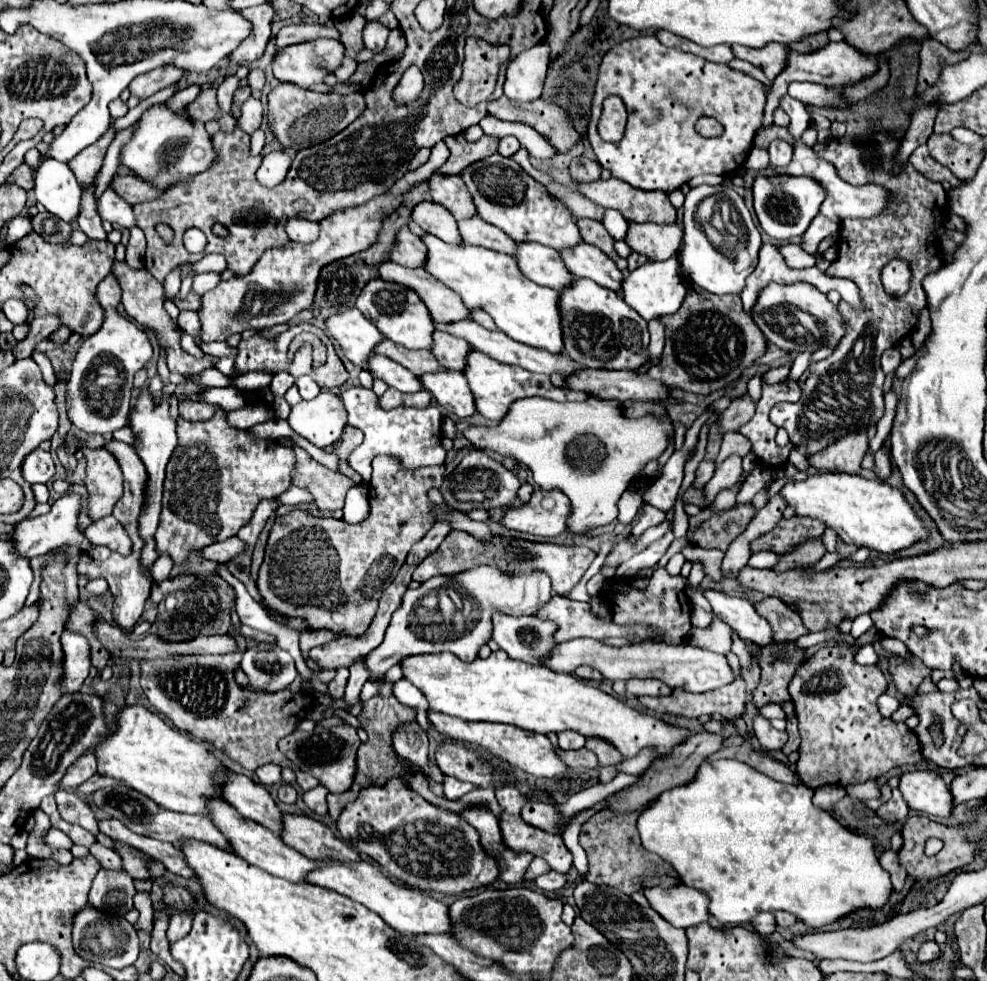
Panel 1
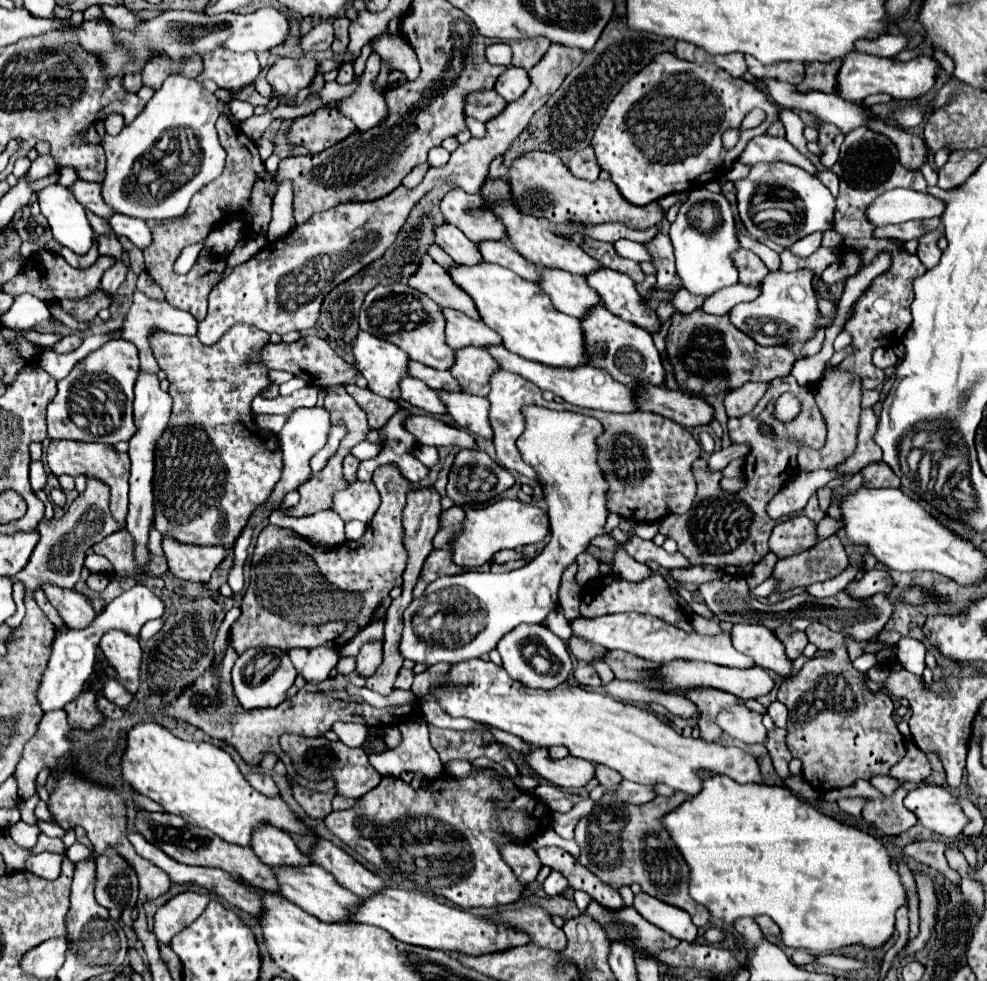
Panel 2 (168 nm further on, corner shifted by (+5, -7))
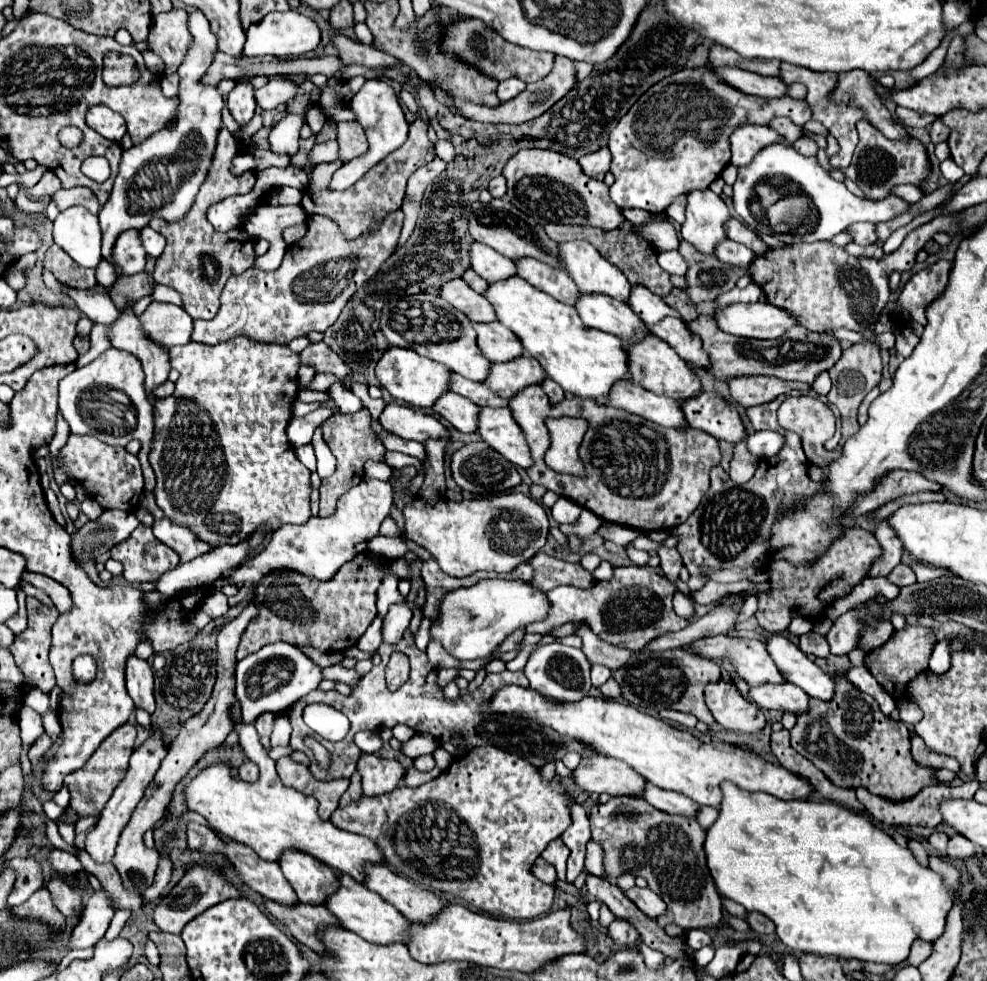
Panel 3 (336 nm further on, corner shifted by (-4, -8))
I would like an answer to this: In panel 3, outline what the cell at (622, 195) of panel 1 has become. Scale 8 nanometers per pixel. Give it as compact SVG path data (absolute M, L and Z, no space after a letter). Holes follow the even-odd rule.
M521 149L503 167L503 177L509 187L509 201L533 217L539 225L597 225L605 231L615 229L623 215L609 197L609 187L603 181L593 181L581 171L581 165L557 151L549 149Z

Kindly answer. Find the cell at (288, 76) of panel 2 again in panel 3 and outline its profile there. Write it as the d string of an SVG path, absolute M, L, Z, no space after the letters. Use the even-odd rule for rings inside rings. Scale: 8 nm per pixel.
M273 77L269 79L267 85L263 85L261 89L255 89L255 103L257 107L261 107L263 111L273 111L277 109L277 105L287 103L289 99L295 97L299 85L293 85L293 81L289 81L287 77Z

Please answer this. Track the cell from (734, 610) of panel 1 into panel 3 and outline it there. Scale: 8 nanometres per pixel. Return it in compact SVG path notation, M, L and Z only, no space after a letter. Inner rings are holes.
M775 635L767 641L767 649L789 683L801 687L809 697L821 701L833 699L835 695L833 677L825 673L817 663L809 661L807 655L795 643L791 643L783 635Z

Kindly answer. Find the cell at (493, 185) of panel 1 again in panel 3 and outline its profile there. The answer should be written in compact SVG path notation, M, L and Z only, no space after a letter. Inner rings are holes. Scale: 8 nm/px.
M587 241L561 243L561 265L573 277L581 293L605 293L617 301L627 301L631 285L627 277Z

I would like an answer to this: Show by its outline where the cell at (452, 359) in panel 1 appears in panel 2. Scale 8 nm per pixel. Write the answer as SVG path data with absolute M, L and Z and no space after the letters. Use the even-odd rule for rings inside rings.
M464 346L454 350L454 364L448 372L458 380L458 386L476 396L488 394L488 376L498 368L496 362L482 350L474 346Z

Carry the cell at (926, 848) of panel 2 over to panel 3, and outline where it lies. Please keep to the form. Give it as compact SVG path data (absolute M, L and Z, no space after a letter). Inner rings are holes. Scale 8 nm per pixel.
M935 831L935 833L929 837L929 847L931 847L933 851L945 855L945 851L947 851L947 841L949 841L947 833L943 833L943 831Z

